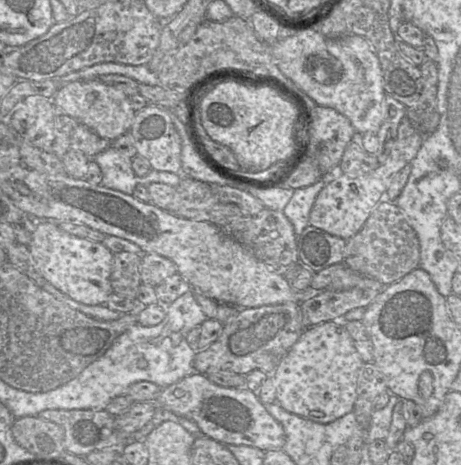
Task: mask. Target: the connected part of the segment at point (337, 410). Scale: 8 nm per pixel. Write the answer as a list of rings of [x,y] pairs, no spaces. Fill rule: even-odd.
[[[335,320],[306,328],[271,374],[276,389],[276,403],[287,412],[321,424],[331,423],[353,412],[358,377],[364,362],[344,323]]]

